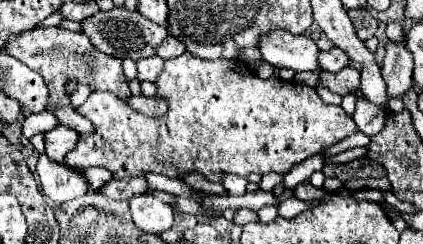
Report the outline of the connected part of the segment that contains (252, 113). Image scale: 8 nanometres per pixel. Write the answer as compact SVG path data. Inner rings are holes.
M182 53L164 61L164 69L154 85L156 97L168 103L168 113L160 117L146 117L134 111L114 93L92 91L86 103L78 107L78 113L92 121L94 133L80 135L76 147L66 153L64 163L70 167L106 167L116 179L144 177L148 171L178 179L196 171L208 181L220 183L222 173L248 177L250 173L264 175L274 171L286 175L292 165L318 155L320 149L330 147L358 131L354 119L348 117L340 105L324 103L314 87L298 81L282 81L278 77L260 79L248 65L238 63L238 59L198 59L190 53Z

